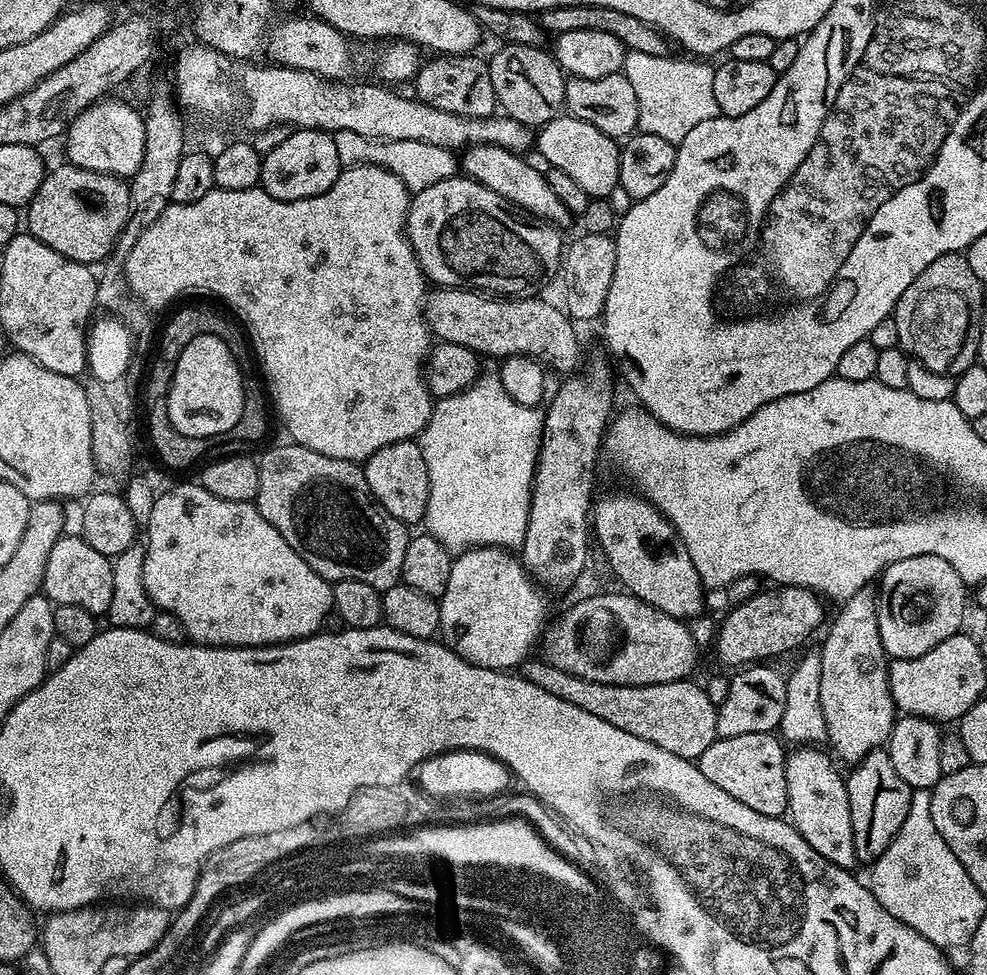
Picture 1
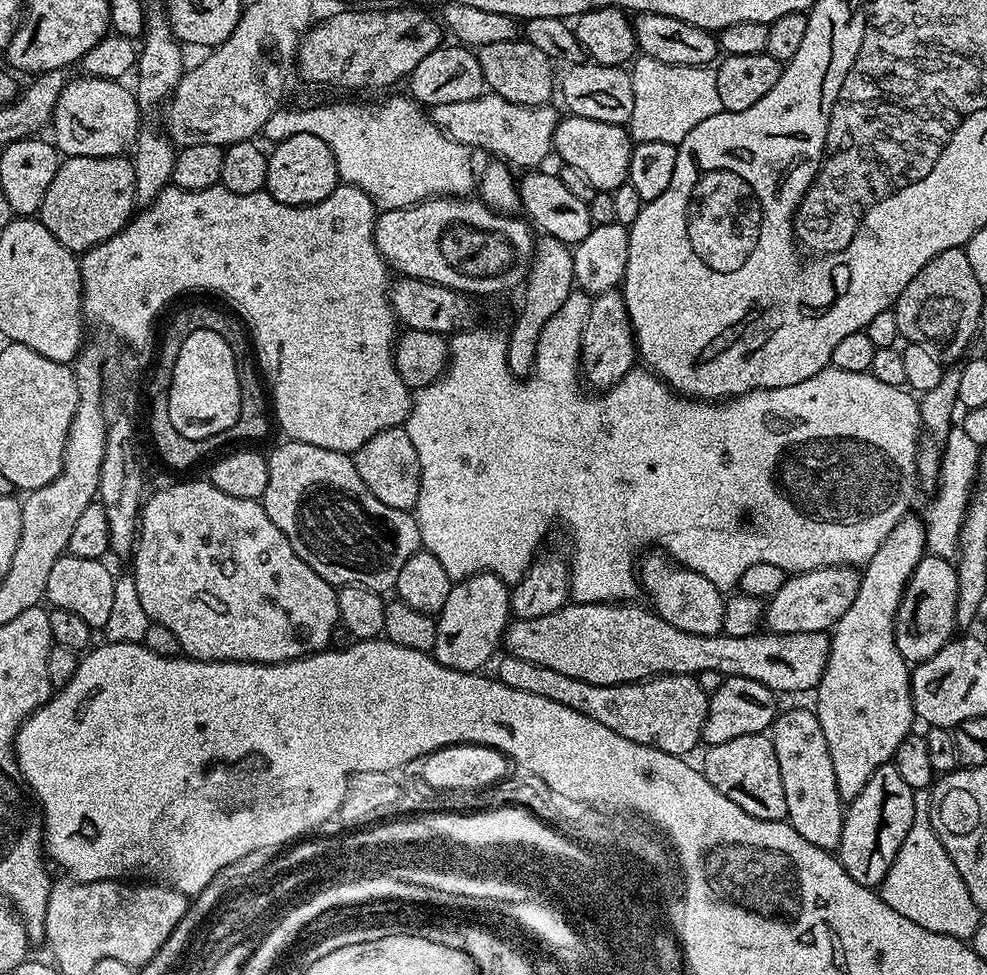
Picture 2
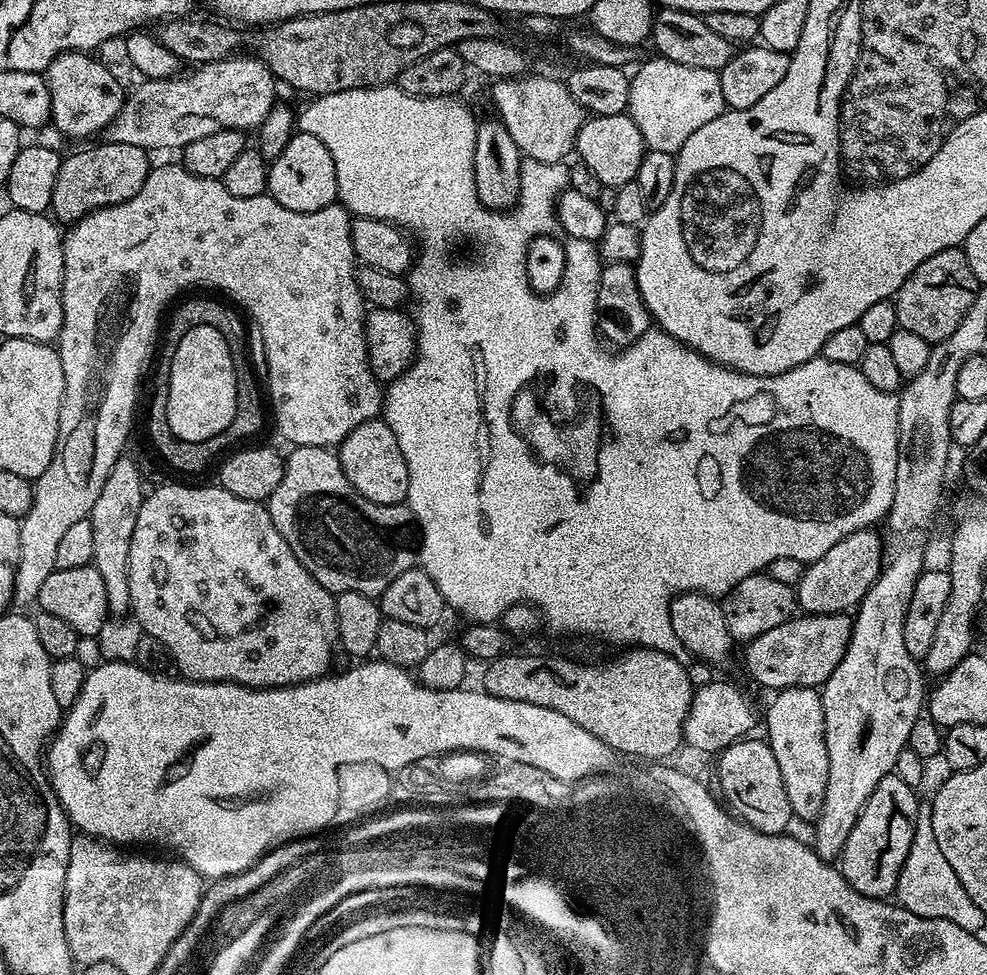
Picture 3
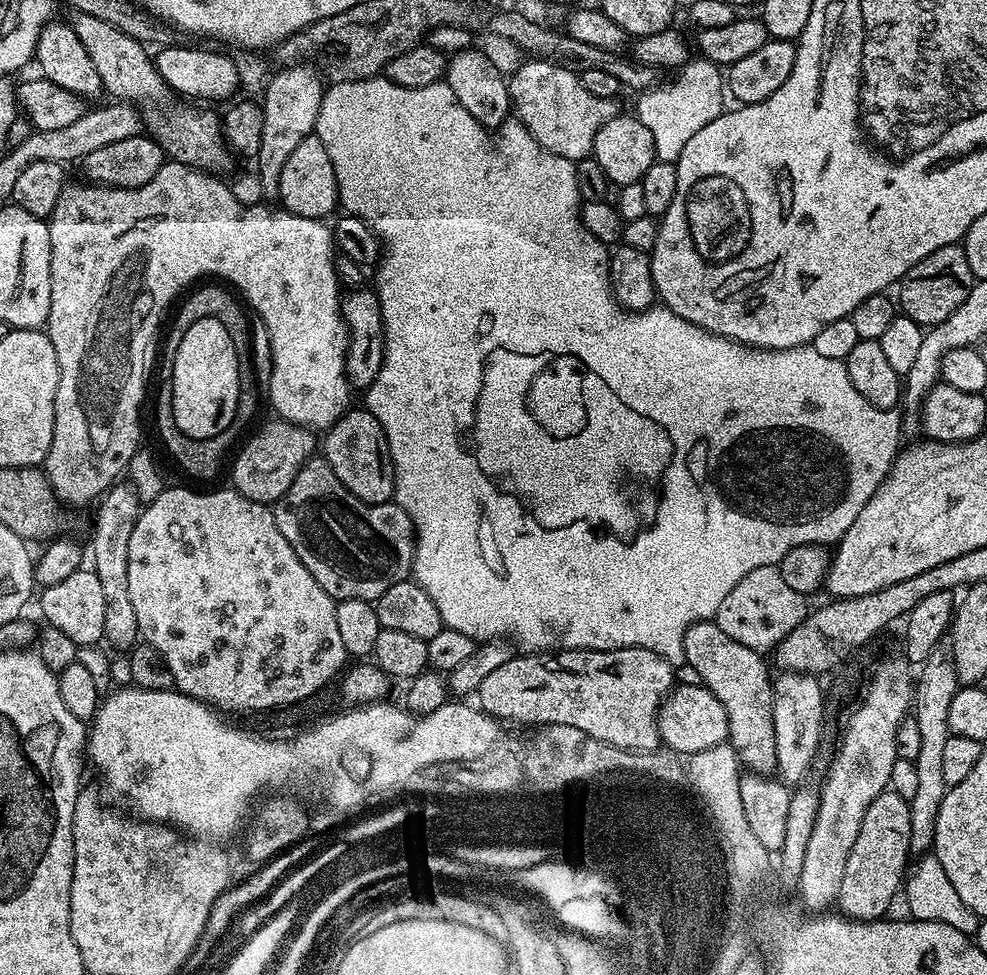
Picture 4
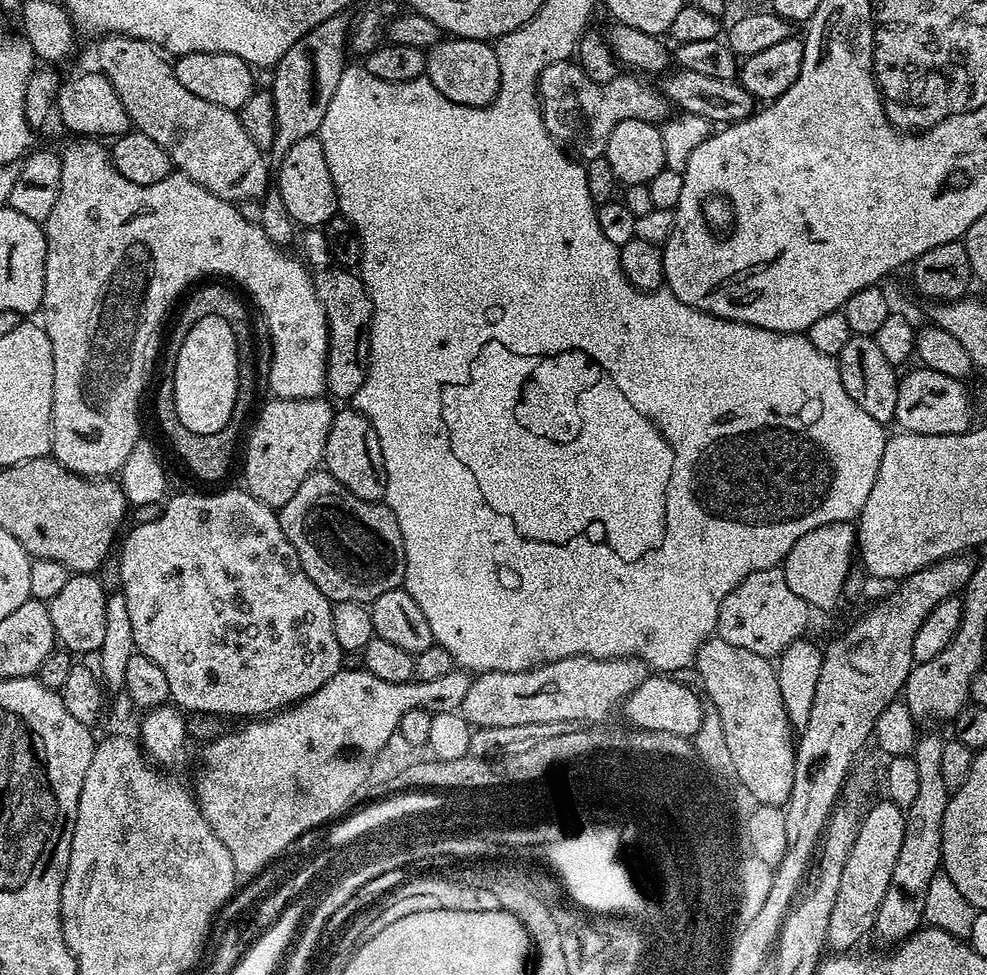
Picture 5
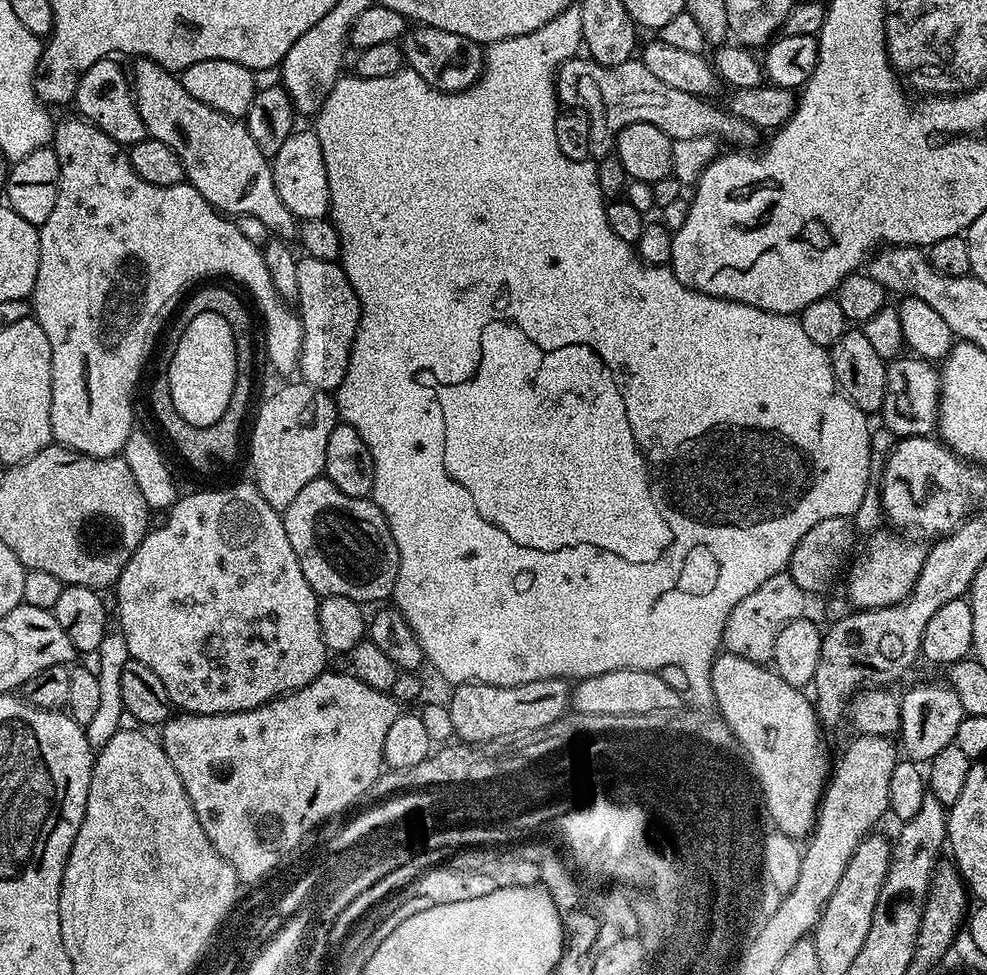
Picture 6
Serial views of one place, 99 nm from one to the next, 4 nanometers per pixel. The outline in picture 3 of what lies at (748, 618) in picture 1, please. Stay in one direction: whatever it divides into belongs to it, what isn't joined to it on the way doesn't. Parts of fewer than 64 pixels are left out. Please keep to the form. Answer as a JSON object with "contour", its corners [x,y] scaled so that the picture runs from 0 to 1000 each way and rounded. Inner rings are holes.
{"contour":[[[871,542],[853,552],[853,556],[841,560],[833,572],[822,575],[814,584],[811,596],[804,603],[810,627],[820,632],[836,632],[866,625],[881,601],[886,601],[897,573],[896,556],[891,545],[888,547],[883,542]]]}

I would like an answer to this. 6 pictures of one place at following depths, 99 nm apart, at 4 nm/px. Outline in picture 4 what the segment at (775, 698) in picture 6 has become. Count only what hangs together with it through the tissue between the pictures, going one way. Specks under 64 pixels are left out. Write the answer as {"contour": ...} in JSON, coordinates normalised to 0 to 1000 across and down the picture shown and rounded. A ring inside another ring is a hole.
{"contour":[[[709,636],[701,640],[693,651],[693,680],[703,683],[708,688],[711,702],[736,724],[738,733],[738,759],[743,765],[744,771],[749,775],[749,783],[757,789],[771,794],[782,794],[786,792],[786,765],[784,763],[784,736],[782,735],[782,703],[784,701],[783,690],[778,690],[778,681],[775,674],[752,663],[736,652],[735,647],[729,646],[721,636]]]}

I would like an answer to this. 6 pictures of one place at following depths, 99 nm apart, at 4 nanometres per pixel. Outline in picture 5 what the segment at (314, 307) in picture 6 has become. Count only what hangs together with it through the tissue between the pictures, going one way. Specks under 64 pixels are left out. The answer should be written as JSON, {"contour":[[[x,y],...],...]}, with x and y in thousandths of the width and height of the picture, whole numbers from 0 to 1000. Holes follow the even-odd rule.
{"contour":[[[333,273],[318,283],[320,301],[328,315],[332,331],[330,398],[344,412],[356,411],[373,383],[373,339],[377,333],[377,311],[369,290],[360,278],[349,273]]]}

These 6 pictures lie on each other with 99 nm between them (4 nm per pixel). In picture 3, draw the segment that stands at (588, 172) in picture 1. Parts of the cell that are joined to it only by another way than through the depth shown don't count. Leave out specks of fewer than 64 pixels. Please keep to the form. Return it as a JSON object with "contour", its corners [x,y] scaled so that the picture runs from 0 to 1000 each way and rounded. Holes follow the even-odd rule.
{"contour":[[[627,115],[613,119],[597,118],[584,138],[582,153],[587,167],[598,170],[602,183],[613,193],[621,195],[634,191],[634,187],[644,184],[646,170],[650,170],[650,162],[655,155],[655,141],[646,133],[643,122],[639,118]]]}

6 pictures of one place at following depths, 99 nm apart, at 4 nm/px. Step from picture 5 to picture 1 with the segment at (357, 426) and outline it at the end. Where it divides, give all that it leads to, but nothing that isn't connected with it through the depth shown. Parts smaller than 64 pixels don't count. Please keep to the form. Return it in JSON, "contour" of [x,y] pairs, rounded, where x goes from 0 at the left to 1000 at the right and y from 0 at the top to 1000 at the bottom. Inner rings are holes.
{"contour":[[[408,451],[399,453],[395,457],[387,457],[387,462],[383,462],[373,472],[368,473],[367,479],[371,498],[375,498],[381,514],[395,528],[414,539],[425,538],[429,534],[432,527],[432,515],[436,511],[436,486],[432,482],[432,470],[428,470],[428,462],[421,451]]]}

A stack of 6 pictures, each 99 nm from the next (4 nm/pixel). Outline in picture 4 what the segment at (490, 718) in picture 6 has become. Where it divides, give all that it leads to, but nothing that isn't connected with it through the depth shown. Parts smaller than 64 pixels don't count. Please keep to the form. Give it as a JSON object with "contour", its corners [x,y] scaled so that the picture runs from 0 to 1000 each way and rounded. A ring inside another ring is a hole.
{"contour":[[[623,665],[613,669],[598,669],[595,667],[560,667],[546,671],[524,671],[517,675],[517,679],[505,683],[505,687],[499,687],[493,695],[488,698],[484,711],[485,725],[496,734],[502,734],[504,739],[521,738],[525,743],[543,743],[550,745],[553,743],[568,743],[569,745],[586,745],[598,757],[604,757],[609,764],[618,767],[629,767],[643,769],[645,771],[660,771],[662,767],[670,762],[669,758],[669,724],[673,717],[683,705],[683,685],[676,677],[671,676],[663,667],[653,665]]]}

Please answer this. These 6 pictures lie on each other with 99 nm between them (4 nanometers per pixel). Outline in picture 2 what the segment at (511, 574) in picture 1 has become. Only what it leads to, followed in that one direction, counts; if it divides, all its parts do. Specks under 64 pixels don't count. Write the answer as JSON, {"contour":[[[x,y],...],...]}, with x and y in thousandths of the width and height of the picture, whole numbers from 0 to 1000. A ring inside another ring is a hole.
{"contour":[[[484,587],[459,598],[452,622],[442,636],[442,678],[456,687],[486,689],[489,681],[502,671],[517,639],[516,600],[499,587]]]}

